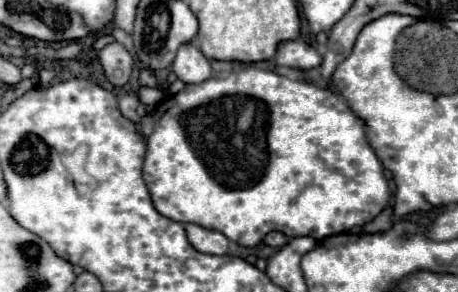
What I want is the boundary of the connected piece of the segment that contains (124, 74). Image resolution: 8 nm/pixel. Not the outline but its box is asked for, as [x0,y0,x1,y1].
[99,43,133,87]

